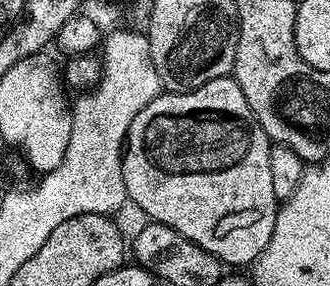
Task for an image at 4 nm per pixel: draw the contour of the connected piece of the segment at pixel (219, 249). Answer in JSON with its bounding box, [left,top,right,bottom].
[123,76,281,265]

